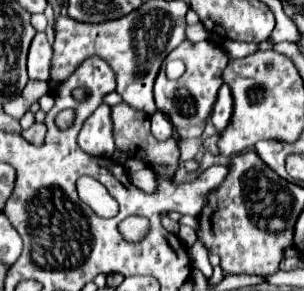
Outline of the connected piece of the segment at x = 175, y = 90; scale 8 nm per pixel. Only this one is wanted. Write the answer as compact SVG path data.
M184 40L178 48L174 48L168 54L166 60L174 60L174 58L180 58L186 62L186 72L178 80L168 80L166 72L160 70L156 78L158 82L154 84L156 106L172 120L180 138L196 138L202 134L204 122L212 110L212 104L216 102L216 94L218 94L218 88L222 86L222 72L228 64L228 56L212 40L202 40L202 42Z

